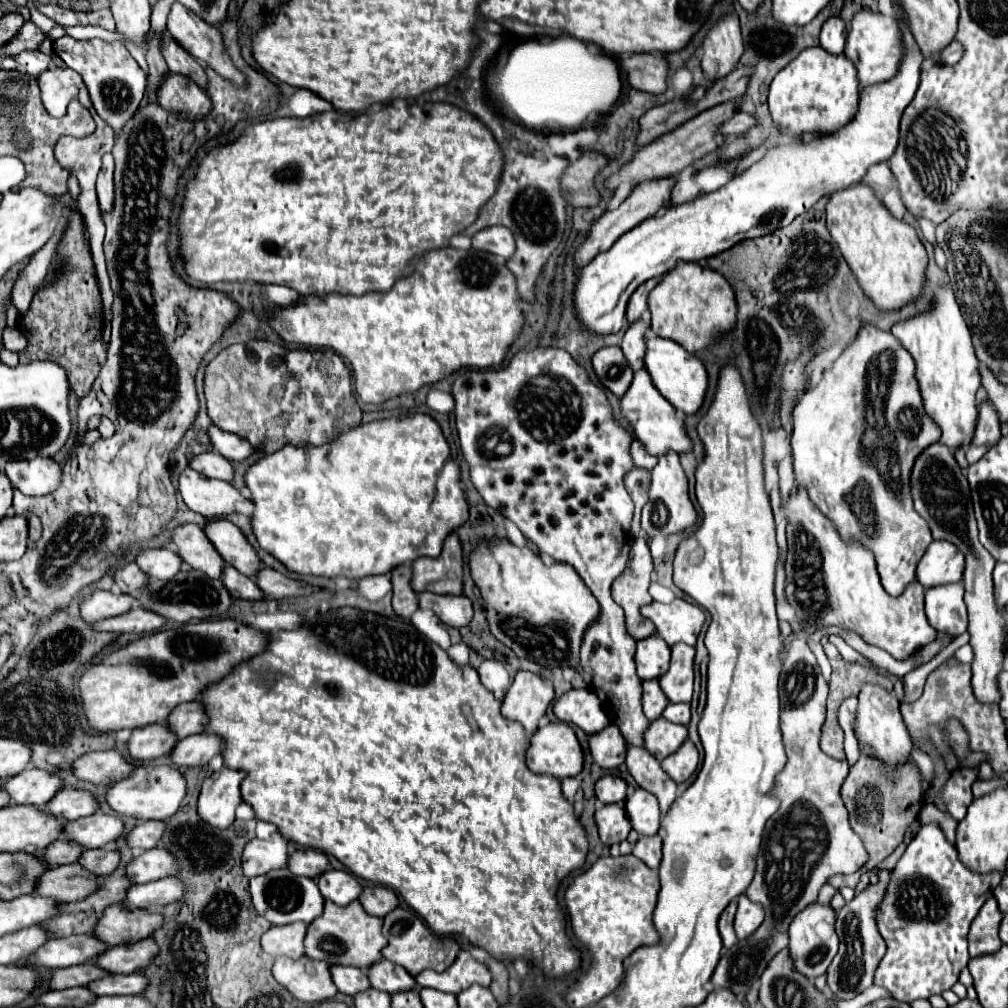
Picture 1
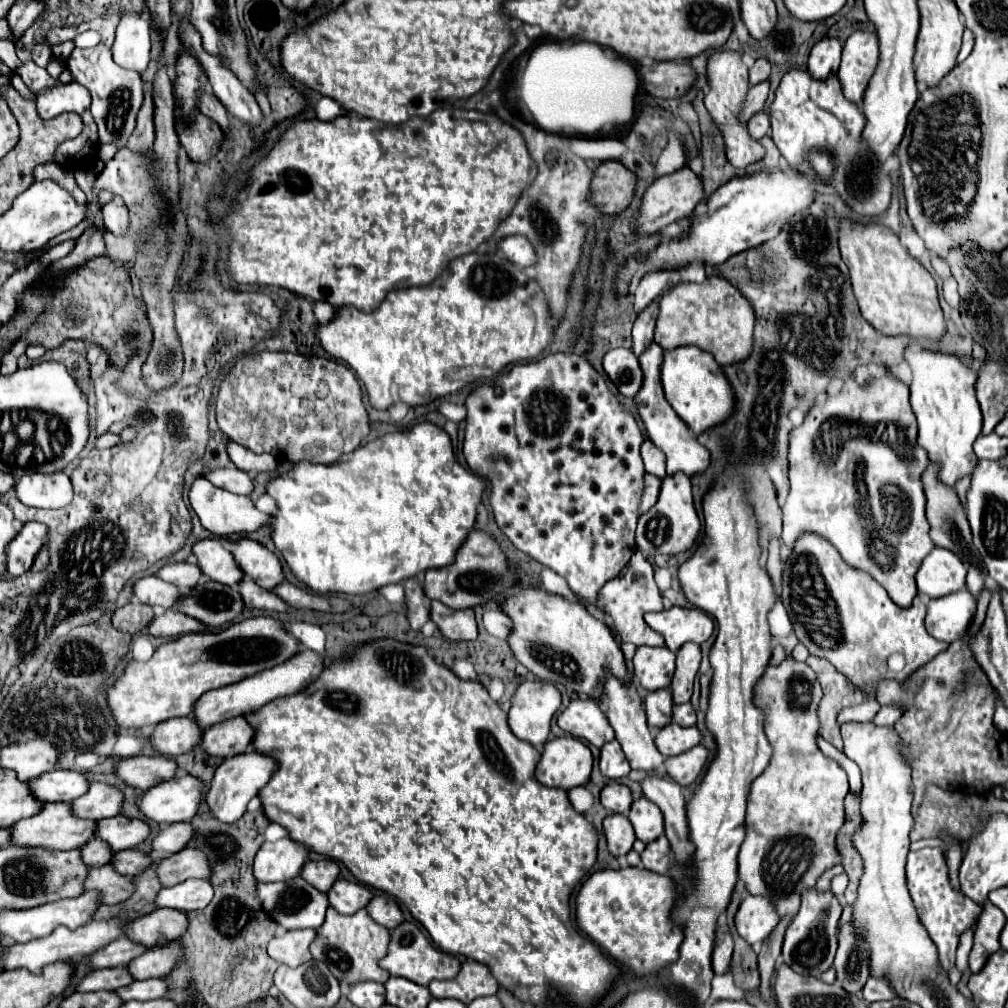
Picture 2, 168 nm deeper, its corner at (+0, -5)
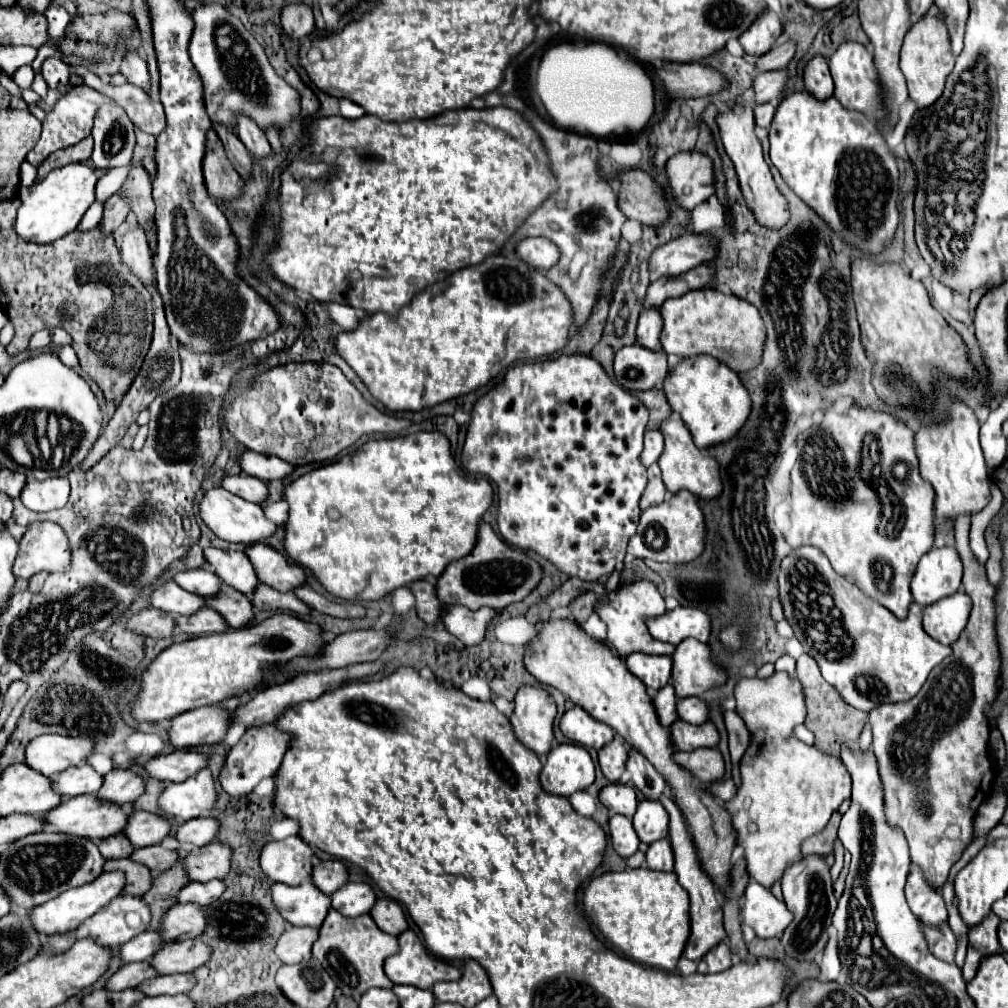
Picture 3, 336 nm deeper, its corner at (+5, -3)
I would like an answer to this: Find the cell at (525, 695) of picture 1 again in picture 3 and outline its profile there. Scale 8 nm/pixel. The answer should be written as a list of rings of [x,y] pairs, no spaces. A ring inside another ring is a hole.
[[[523,687],[515,697],[511,725],[517,739],[537,755],[547,755],[553,747],[553,721],[557,707],[543,687]]]

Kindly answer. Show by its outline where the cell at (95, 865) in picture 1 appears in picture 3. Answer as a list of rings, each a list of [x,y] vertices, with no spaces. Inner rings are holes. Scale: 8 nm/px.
[[[153,845],[153,847],[135,849],[133,855],[131,855],[131,859],[147,865],[153,875],[159,875],[159,873],[171,869],[179,861],[179,853],[163,849],[161,845]]]

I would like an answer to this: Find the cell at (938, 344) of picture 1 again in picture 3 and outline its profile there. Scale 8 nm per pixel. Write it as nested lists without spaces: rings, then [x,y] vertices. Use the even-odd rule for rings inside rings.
[[[955,399],[949,407],[949,419],[945,423],[921,427],[915,433],[915,449],[921,477],[935,489],[935,517],[939,521],[955,521],[959,515],[979,513],[991,501],[987,465],[979,445],[979,421],[965,403]]]

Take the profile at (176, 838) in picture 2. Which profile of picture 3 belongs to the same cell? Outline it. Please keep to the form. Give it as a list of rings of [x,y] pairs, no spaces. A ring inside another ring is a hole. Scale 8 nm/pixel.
[[[199,817],[199,819],[189,819],[177,829],[177,839],[181,843],[193,843],[197,847],[203,847],[211,841],[215,841],[219,833],[219,821],[215,817]]]

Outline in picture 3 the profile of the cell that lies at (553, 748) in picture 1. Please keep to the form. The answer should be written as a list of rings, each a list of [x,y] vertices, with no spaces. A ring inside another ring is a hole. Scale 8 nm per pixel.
[[[563,743],[551,749],[541,771],[541,785],[551,795],[571,797],[587,789],[595,781],[595,765],[591,755],[573,743]]]

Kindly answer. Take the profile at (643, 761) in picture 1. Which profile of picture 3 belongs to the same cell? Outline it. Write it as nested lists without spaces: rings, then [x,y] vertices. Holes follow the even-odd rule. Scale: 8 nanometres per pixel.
[[[663,795],[661,805],[669,811],[669,839],[673,845],[673,853],[675,853],[675,873],[679,877],[679,883],[687,889],[689,897],[691,897],[691,935],[687,941],[687,947],[683,951],[683,955],[691,961],[699,961],[701,957],[705,957],[715,945],[719,945],[725,939],[725,929],[723,929],[723,913],[721,913],[721,899],[717,897],[717,891],[711,883],[711,879],[705,875],[705,871],[701,869],[701,863],[697,859],[695,853],[695,845],[689,837],[689,829],[685,825],[683,813],[679,811],[679,807],[675,805],[675,801],[667,795]]]

